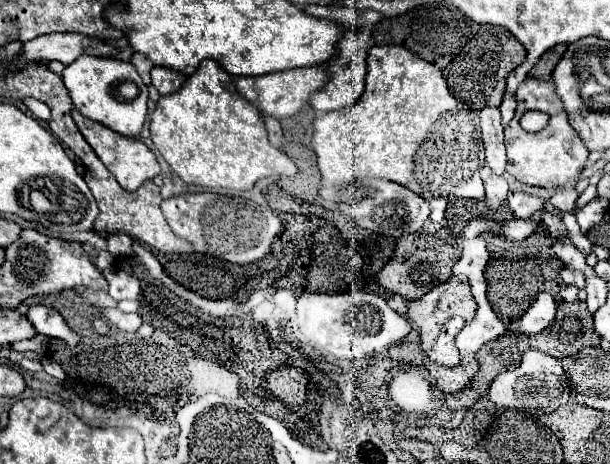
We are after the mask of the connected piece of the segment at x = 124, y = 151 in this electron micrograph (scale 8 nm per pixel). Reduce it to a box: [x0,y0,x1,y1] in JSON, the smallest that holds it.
[72,108,160,190]

